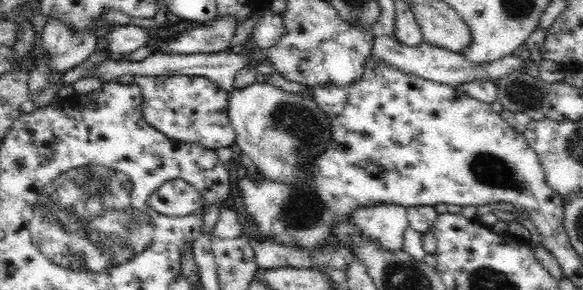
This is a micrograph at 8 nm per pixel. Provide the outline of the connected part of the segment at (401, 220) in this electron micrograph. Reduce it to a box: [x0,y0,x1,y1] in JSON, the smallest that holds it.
[351,203,409,250]

